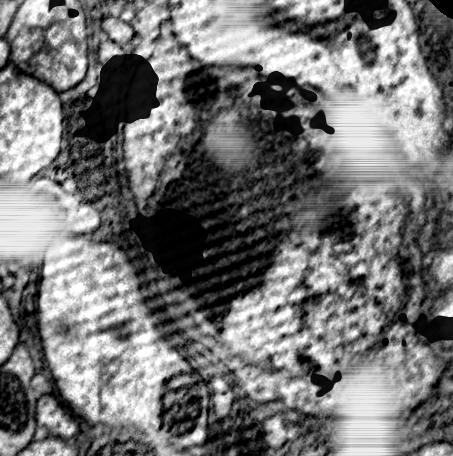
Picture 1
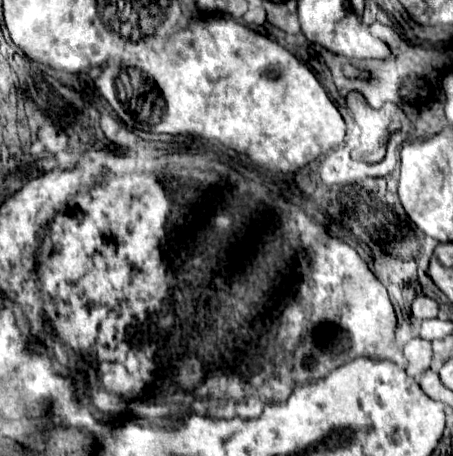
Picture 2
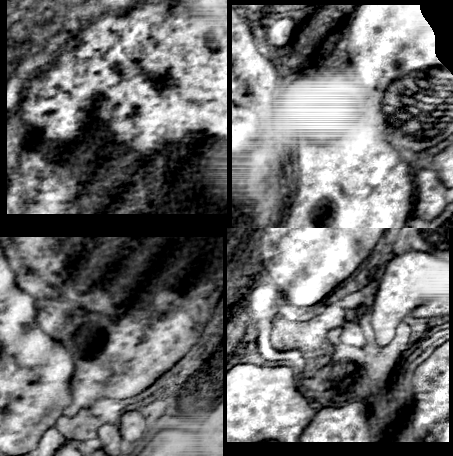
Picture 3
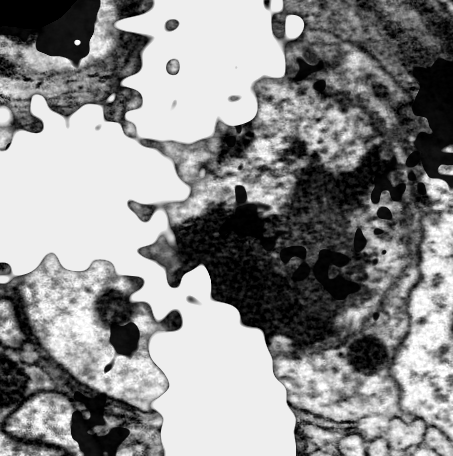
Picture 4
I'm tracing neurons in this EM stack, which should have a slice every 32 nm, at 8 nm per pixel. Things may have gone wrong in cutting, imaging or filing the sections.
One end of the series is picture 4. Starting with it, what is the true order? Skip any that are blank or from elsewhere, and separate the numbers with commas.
4, 3, 1, 2

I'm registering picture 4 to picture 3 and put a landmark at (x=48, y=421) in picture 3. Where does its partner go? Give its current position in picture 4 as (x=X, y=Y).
(x=431, y=417)

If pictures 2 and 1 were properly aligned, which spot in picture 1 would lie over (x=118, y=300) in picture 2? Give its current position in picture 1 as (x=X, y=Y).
(x=332, y=266)

